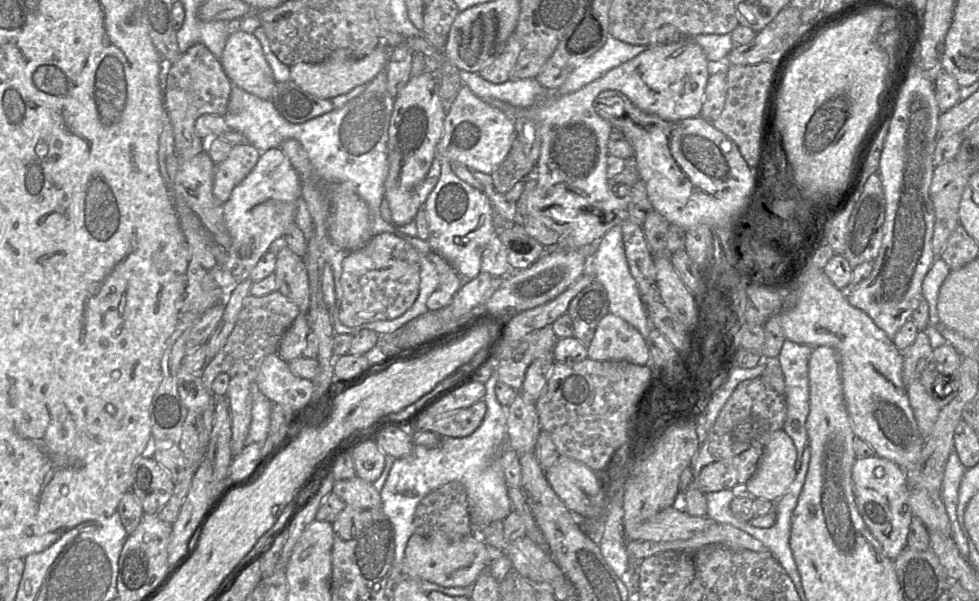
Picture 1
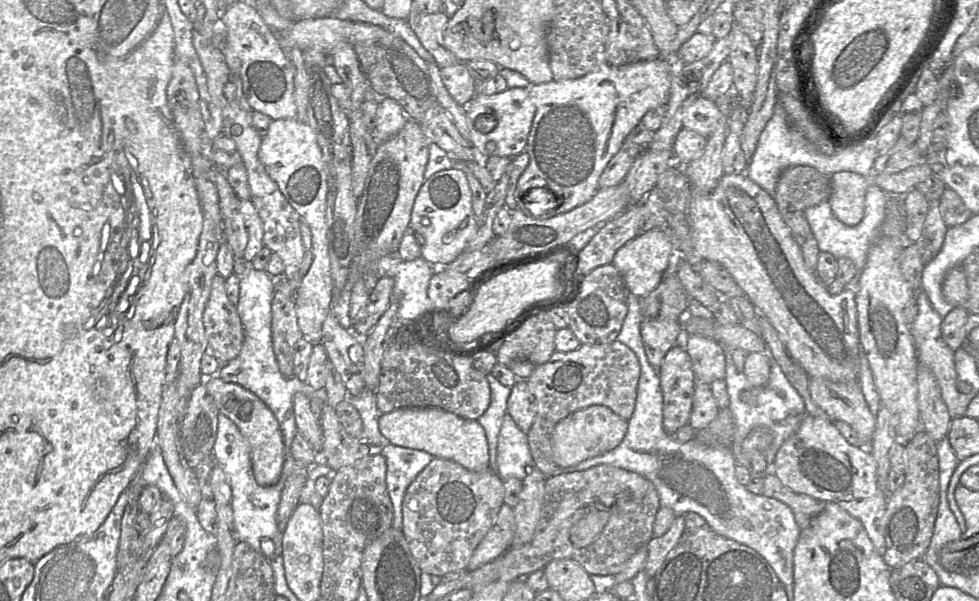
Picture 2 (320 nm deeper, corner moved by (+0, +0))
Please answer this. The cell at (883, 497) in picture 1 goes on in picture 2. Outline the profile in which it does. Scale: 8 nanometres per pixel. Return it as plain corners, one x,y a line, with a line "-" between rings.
806,413
799,428
777,451
774,465
776,476
790,490
835,503
858,519
875,549
883,555
887,494
878,486
876,461
868,448
857,448
849,444
833,420

